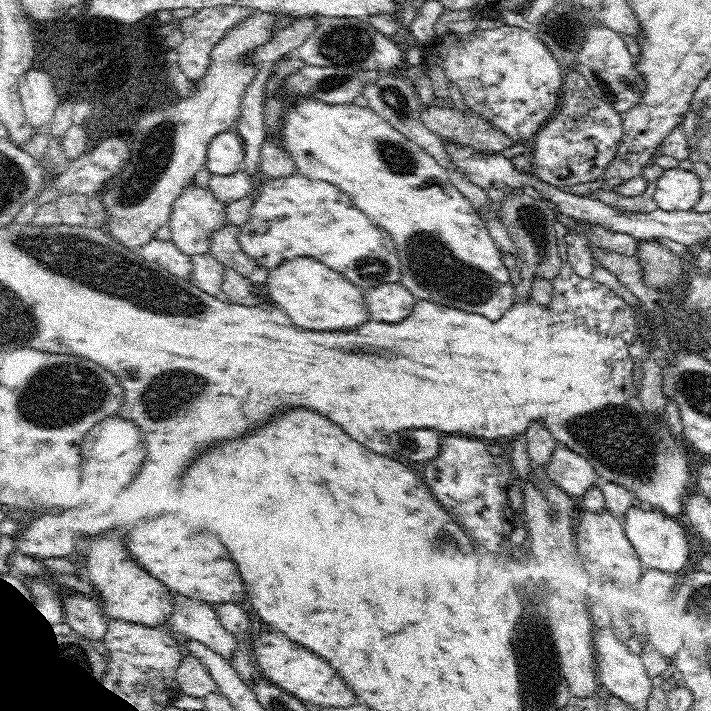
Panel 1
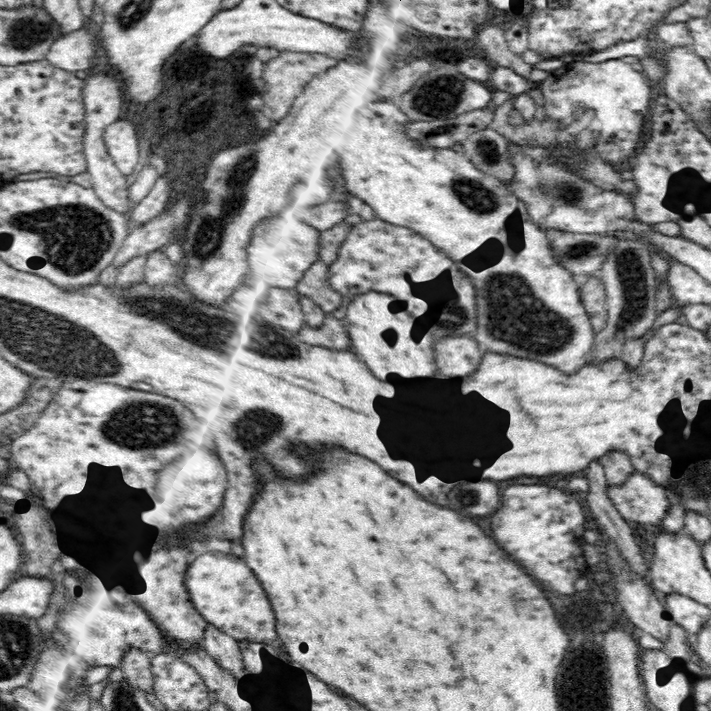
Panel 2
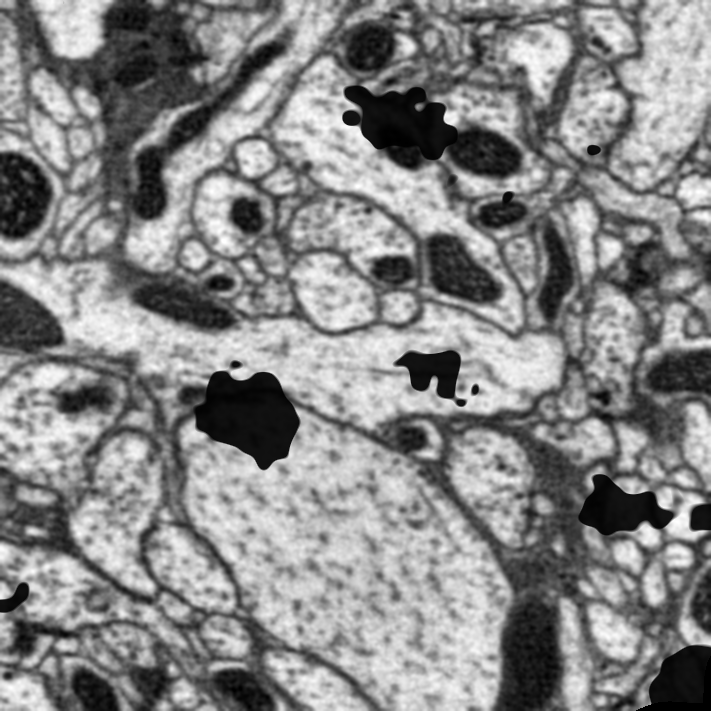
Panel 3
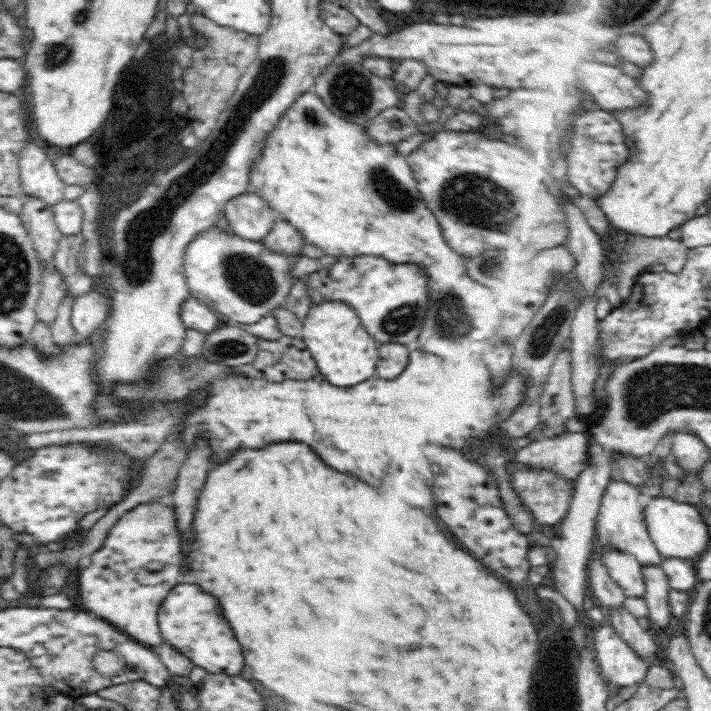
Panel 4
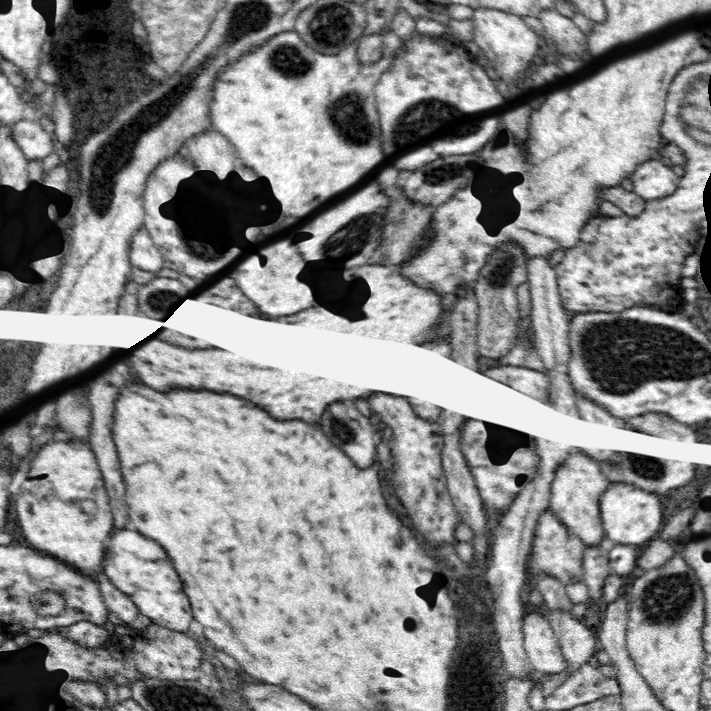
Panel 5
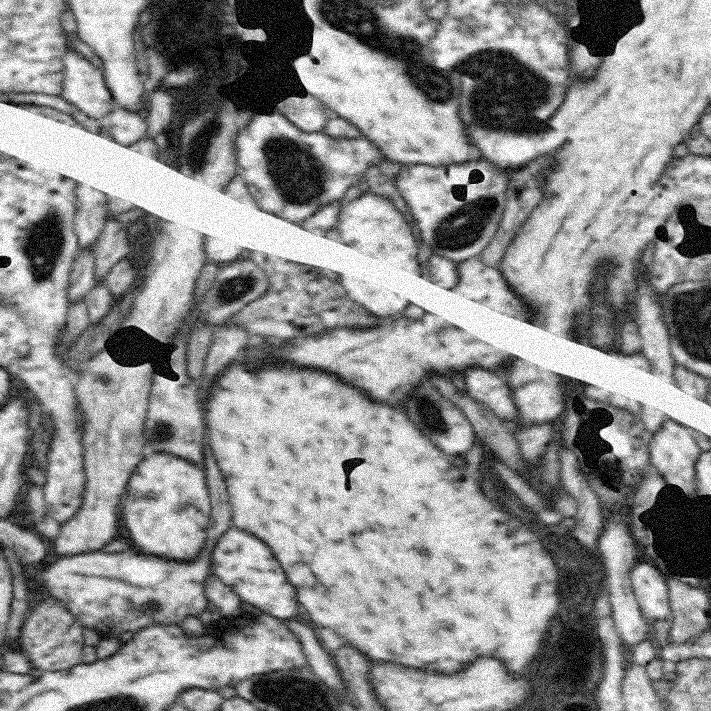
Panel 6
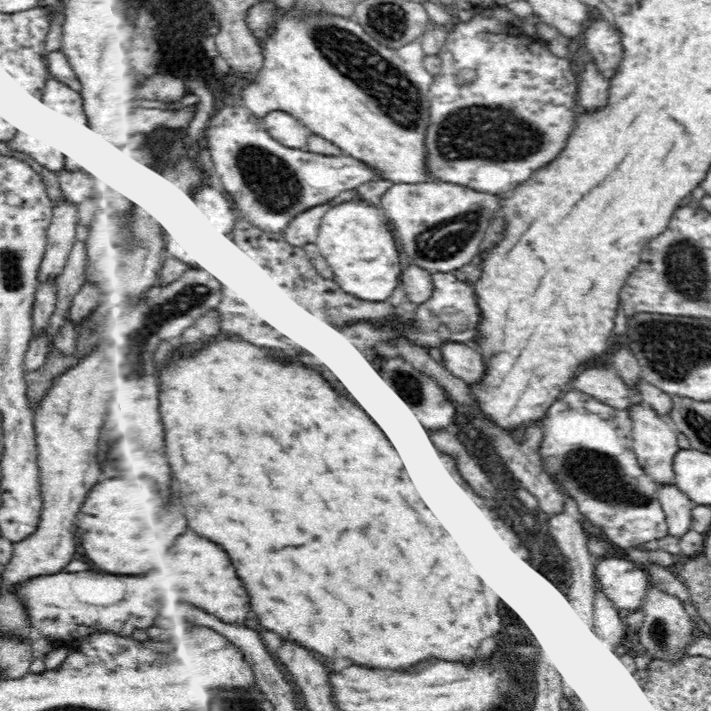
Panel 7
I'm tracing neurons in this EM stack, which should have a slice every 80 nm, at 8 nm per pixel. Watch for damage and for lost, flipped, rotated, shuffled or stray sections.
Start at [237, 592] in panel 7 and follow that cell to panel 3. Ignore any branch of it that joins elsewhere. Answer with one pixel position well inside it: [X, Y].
[179, 560]

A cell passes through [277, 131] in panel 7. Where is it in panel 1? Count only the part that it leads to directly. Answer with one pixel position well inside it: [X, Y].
[226, 156]

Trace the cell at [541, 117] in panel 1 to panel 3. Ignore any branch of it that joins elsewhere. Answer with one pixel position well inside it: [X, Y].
[541, 50]

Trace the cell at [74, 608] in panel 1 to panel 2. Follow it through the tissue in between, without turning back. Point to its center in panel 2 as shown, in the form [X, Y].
[137, 666]

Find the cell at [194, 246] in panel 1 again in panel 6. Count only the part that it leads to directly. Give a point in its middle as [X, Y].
[290, 174]

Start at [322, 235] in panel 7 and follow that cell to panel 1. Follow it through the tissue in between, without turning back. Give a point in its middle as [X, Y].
[317, 299]

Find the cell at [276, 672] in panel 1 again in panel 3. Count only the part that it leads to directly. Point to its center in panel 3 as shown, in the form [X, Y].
[305, 682]

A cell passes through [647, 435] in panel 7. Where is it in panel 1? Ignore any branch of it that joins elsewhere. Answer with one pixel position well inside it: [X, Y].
[603, 546]

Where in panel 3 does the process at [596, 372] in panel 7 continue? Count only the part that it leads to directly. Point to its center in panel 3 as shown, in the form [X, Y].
[591, 439]

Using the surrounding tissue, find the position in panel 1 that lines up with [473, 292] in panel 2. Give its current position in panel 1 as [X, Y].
[401, 246]

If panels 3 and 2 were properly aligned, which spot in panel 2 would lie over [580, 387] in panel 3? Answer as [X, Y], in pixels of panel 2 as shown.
[630, 437]

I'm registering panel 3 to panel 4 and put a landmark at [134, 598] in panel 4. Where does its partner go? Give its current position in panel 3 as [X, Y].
[127, 536]

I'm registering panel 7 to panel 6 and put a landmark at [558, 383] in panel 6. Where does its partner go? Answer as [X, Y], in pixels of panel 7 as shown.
[539, 375]

